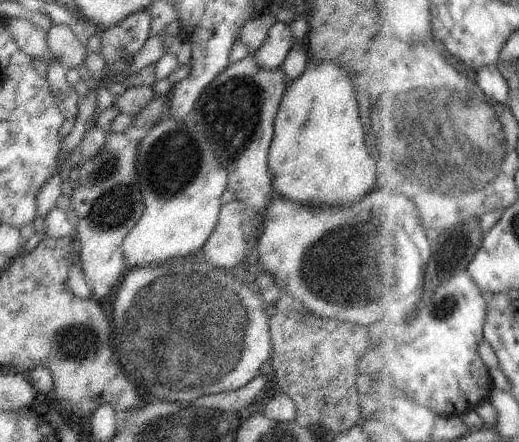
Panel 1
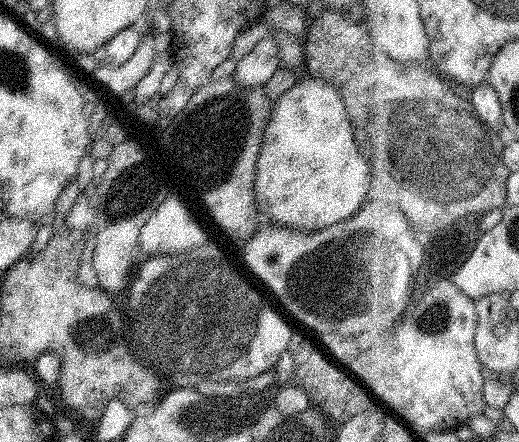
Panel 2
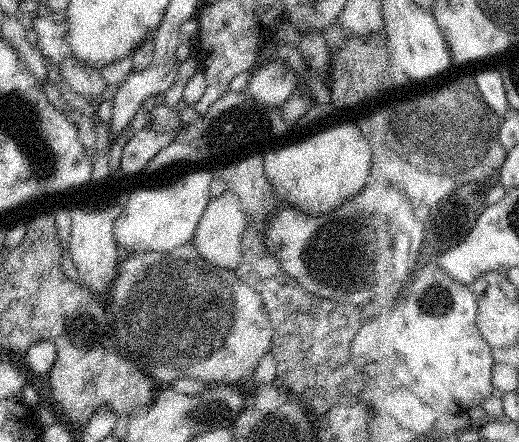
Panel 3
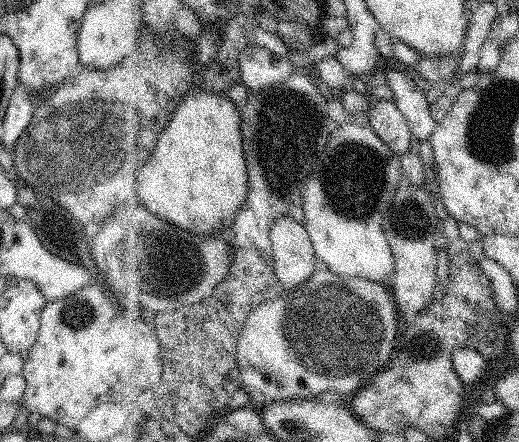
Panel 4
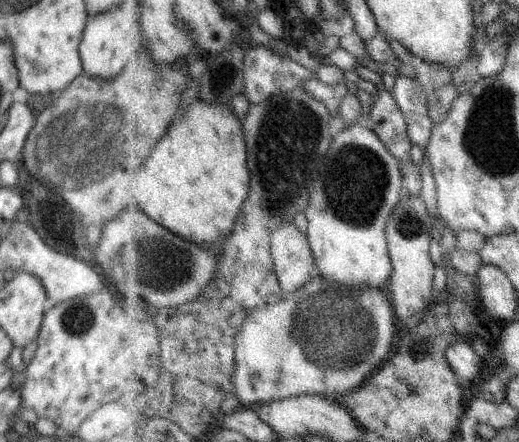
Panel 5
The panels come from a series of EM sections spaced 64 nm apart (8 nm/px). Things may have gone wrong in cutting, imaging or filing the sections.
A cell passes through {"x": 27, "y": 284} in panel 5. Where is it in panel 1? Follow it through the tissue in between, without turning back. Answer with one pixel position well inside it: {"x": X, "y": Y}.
{"x": 503, "y": 328}

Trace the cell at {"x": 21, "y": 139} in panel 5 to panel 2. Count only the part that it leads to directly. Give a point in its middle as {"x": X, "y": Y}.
{"x": 484, "y": 101}

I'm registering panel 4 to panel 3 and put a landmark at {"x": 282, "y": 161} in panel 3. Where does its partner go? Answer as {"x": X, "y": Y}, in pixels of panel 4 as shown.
{"x": 228, "y": 182}

